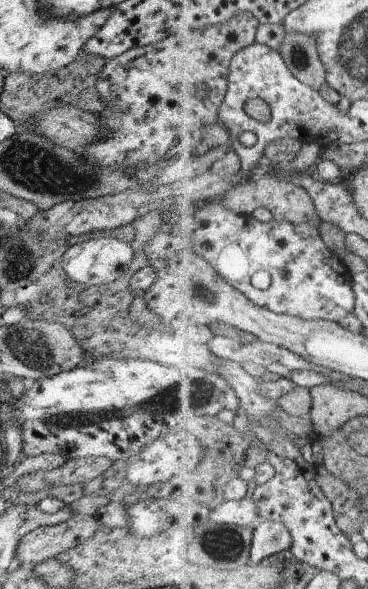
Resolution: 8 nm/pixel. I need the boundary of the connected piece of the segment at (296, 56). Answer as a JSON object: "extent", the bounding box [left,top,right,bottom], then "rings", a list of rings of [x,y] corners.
{"extent":[279,32,328,90],"rings":[[[293,32],[286,34],[279,53],[302,83],[318,90],[327,83],[328,71],[312,36]]]}

